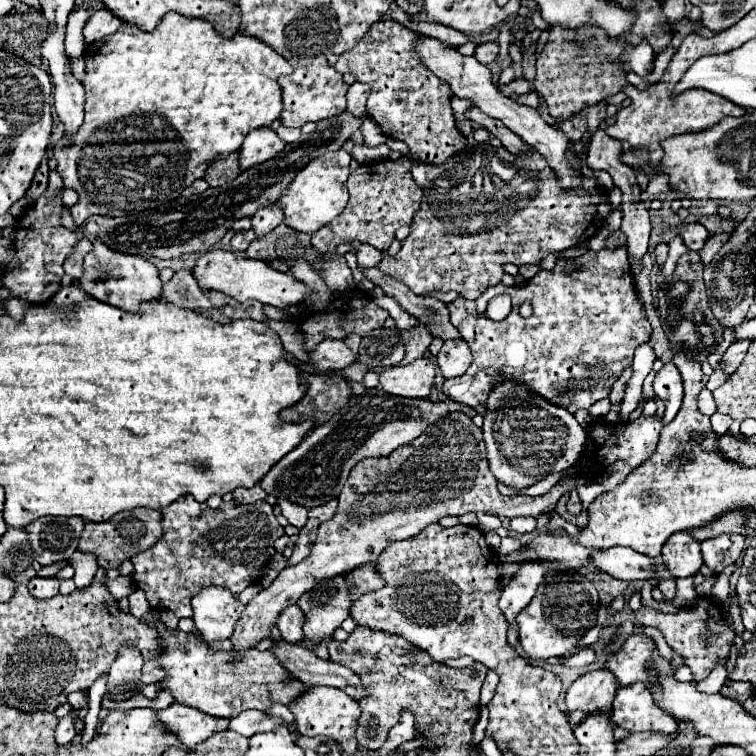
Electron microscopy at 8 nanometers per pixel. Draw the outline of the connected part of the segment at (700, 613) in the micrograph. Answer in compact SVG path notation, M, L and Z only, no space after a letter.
M697 597L695 605L691 607L681 607L677 613L661 613L653 607L641 607L633 611L633 617L645 625L645 627L655 627L663 633L667 645L679 653L685 661L685 665L693 671L693 679L701 681L705 679L713 667L719 663L725 663L735 639L733 627L729 625L725 611L719 607L719 603L713 597Z

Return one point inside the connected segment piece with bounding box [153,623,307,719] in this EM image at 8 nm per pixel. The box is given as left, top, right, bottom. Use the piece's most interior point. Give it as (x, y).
(208, 680)

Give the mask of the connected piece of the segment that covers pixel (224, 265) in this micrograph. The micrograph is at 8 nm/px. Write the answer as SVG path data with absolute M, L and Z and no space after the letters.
M221 249L207 251L205 255L201 255L197 259L191 273L197 279L201 289L217 289L237 301L257 299L257 301L261 301L265 305L273 305L277 309L289 309L293 305L305 303L305 299L309 295L307 285L303 281L295 279L289 273L273 269L269 261L249 259L237 251L221 251Z

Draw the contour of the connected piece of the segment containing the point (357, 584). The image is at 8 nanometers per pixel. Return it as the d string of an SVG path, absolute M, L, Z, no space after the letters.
M371 561L371 565L361 565L347 571L343 579L349 585L351 601L357 601L363 593L371 593L383 587L383 577L379 577L379 571L375 569L375 561Z

